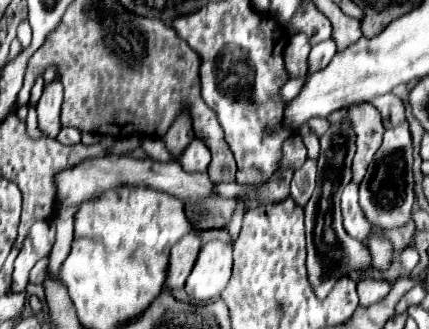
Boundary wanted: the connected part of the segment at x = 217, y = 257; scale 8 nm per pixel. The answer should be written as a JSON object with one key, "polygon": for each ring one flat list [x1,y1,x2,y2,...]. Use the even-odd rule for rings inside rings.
{"polygon":[[209,241,201,247,189,281,185,283,185,291,193,301,207,303,221,295,231,277,231,251,231,243,223,241]]}

